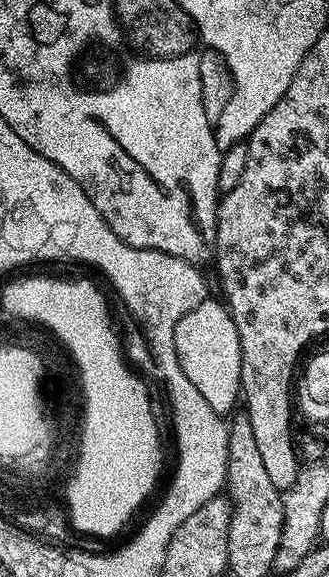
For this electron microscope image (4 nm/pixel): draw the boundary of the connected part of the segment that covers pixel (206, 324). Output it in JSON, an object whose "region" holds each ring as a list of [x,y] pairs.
{"region":[[[207,301],[192,309],[192,313],[176,321],[174,344],[178,364],[180,369],[184,369],[184,377],[196,385],[196,390],[208,400],[212,409],[216,409],[218,415],[229,416],[237,403],[239,406],[242,393],[240,333],[236,333],[236,321],[230,316],[230,308],[222,301]]]}

